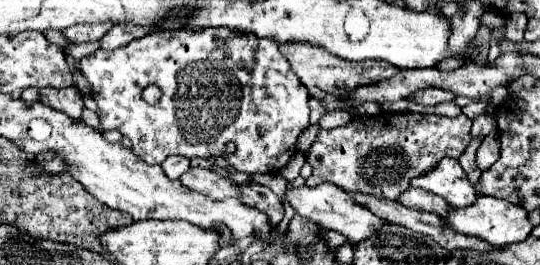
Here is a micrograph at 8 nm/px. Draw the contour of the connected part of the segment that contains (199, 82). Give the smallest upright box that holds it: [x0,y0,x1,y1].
[80,28,309,174]

